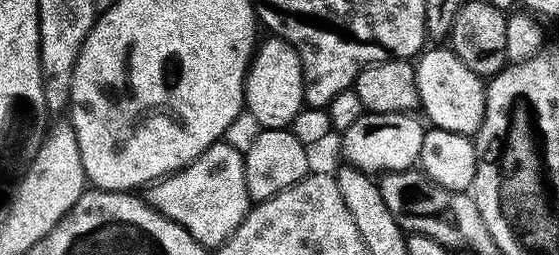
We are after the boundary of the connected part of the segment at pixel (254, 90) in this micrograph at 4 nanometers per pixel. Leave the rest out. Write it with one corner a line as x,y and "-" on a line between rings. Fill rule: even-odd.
269,37
266,43
264,40
255,52
249,75
245,78
245,105
255,121
259,121
262,128
288,128
300,113
304,97
305,78
295,49
286,39

